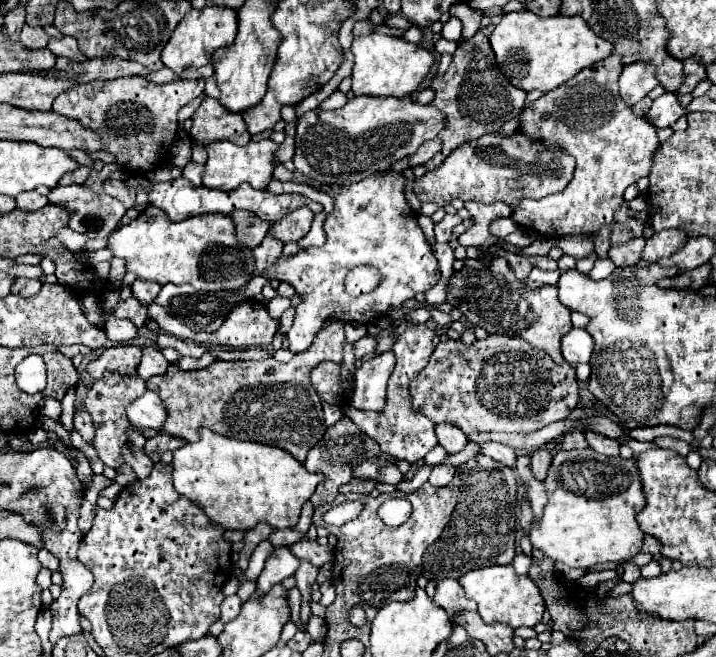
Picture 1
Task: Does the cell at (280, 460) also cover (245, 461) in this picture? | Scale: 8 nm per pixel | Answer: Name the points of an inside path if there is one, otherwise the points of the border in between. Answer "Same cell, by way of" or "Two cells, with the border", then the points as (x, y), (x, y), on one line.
Same cell, by way of (262, 461)

